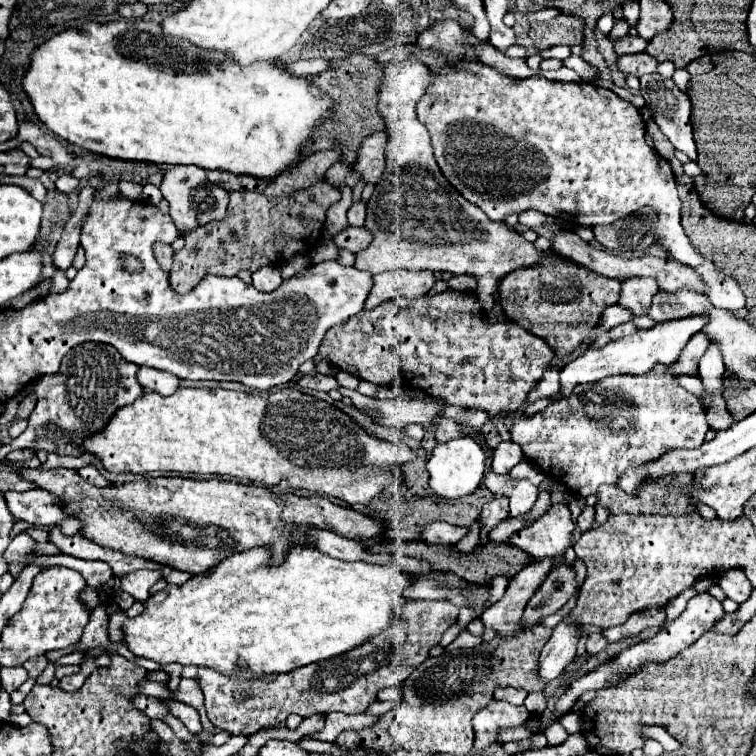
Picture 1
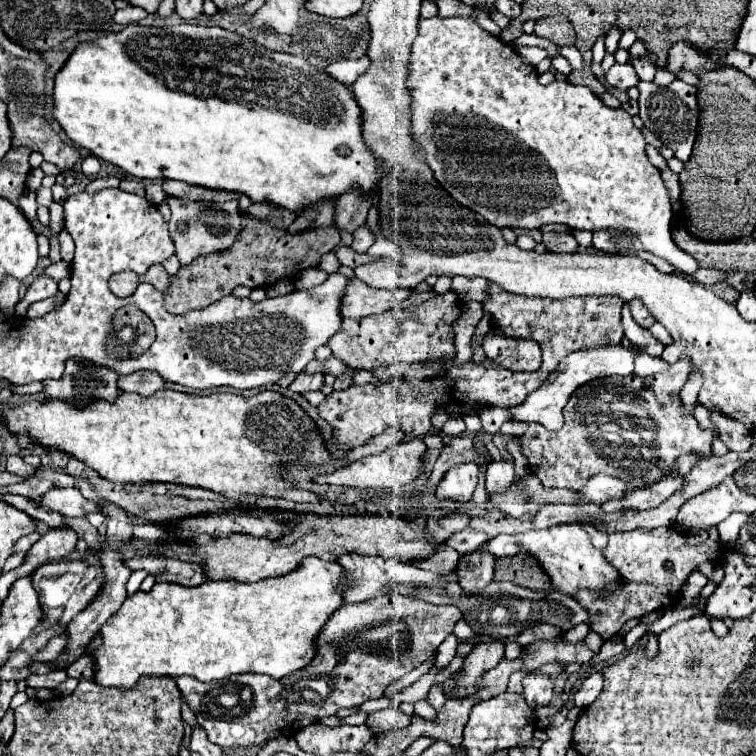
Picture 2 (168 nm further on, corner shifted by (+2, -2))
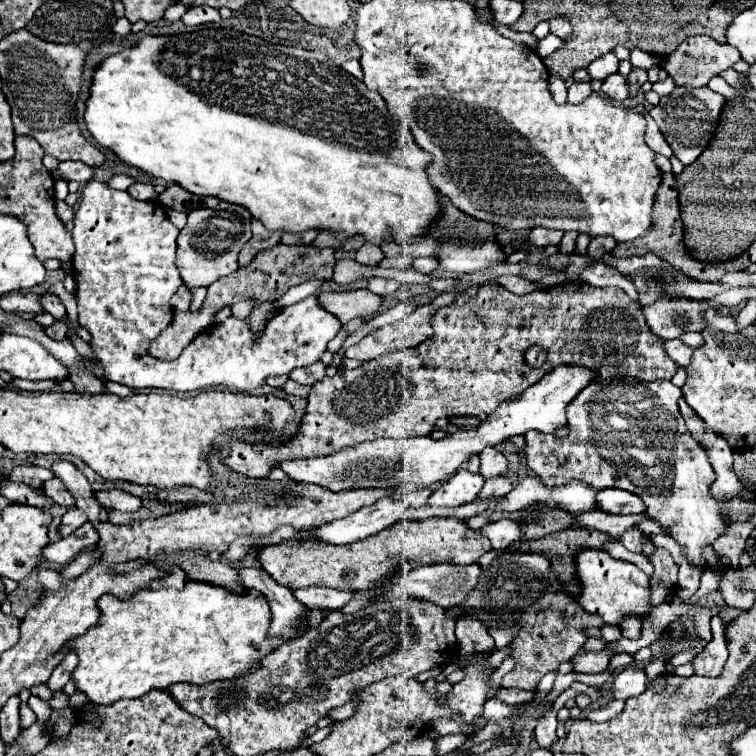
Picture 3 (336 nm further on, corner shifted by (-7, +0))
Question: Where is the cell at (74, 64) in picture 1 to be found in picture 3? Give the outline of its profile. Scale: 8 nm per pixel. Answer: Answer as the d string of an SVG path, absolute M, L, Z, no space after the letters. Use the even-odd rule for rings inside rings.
M197 28L193 32L175 34L175 36L143 36L135 46L125 48L117 54L107 56L93 72L89 98L85 100L85 126L93 140L115 152L119 160L135 166L155 178L163 178L165 182L175 182L183 186L187 192L195 196L215 196L231 204L245 206L253 218L261 220L269 230L285 230L285 232L305 232L309 228L333 230L341 238L361 234L371 244L381 244L387 238L389 230L401 244L411 244L415 236L421 236L429 222L437 216L439 200L435 196L435 188L431 186L425 168L431 162L431 154L421 150L411 134L411 130L403 124L397 128L397 120L387 110L385 100L379 92L369 90L361 80L347 74L343 68L333 64L325 52L319 50L301 50L289 48L281 44L265 42L257 36L249 36L237 30L227 28Z

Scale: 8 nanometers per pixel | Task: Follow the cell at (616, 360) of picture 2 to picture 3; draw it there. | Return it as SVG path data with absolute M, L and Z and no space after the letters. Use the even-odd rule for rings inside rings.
M575 364L557 366L553 372L545 374L543 380L529 386L523 394L503 402L487 420L479 424L475 430L459 430L443 440L433 440L431 436L415 436L415 438L381 438L373 442L363 442L353 448L345 448L341 452L321 456L321 458L301 458L287 460L277 464L287 472L291 480L317 484L329 488L333 492L353 490L353 488L395 488L397 484L417 484L431 486L445 476L457 472L461 464L467 462L471 454L479 454L487 446L495 446L507 440L513 434L525 434L527 430L539 430L547 434L555 434L557 428L567 426L567 406L569 402L595 380L597 372L589 372L589 368L581 368Z

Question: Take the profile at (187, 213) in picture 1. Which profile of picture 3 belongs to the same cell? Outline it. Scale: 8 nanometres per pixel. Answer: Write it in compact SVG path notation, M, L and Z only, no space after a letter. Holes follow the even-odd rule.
M243 206L231 210L195 208L187 214L187 224L177 238L177 268L185 286L209 286L221 276L227 276L239 268L237 256L243 244L251 238L251 214Z

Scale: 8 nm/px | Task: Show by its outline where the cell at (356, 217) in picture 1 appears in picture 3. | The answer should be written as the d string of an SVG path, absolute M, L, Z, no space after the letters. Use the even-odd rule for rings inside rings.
M363 244L359 250L357 250L357 256L355 256L355 260L359 262L359 264L365 264L365 266L373 266L373 264L377 264L379 260L383 258L383 252L381 252L381 248L379 246L373 246L373 244Z

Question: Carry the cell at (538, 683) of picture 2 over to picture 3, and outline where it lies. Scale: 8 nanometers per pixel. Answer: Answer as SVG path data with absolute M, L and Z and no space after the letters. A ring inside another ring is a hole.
M547 708L545 712L541 712L541 716L537 716L537 726L535 726L535 738L537 738L537 744L541 748L549 748L557 734L557 714L551 714L551 708Z

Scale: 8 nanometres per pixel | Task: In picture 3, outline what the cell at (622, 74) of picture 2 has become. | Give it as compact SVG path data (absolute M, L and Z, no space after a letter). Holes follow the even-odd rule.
M619 72L617 74L611 74L609 78L605 78L603 86L601 86L603 94L609 96L611 100L625 100L629 96L629 82L625 76L621 76Z

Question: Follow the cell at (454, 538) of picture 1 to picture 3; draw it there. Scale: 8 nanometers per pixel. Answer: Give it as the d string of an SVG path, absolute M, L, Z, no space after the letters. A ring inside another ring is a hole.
M497 520L497 522L489 522L485 528L481 528L481 534L485 538L489 538L491 546L495 550L499 548L507 548L511 546L513 542L519 542L521 540L521 530L519 530L519 522L515 520Z

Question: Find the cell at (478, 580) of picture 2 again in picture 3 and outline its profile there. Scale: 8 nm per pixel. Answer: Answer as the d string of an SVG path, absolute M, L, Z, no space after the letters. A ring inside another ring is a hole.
M475 616L465 618L465 620L457 620L457 628L455 628L455 636L457 636L457 646L461 654L487 654L493 652L493 638L489 636L485 624L481 624L481 620L477 620Z

